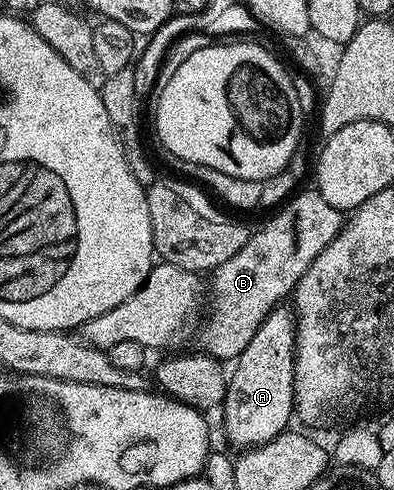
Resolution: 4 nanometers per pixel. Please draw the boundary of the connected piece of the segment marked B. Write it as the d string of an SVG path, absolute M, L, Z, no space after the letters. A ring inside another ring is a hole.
M316 191L300 193L286 200L258 233L257 230L250 232L247 243L235 251L227 263L212 270L213 306L201 329L200 352L222 363L237 358L247 343L251 343L263 319L292 294L307 267L311 267L323 249L339 235L342 210L331 207Z

